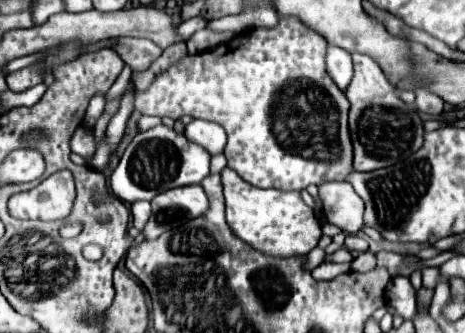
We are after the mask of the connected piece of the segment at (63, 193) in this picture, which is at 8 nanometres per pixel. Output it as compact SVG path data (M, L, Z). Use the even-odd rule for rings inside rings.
M58 171L50 175L36 187L36 193L30 191L30 199L36 201L36 207L42 209L46 221L66 219L74 203L74 179L70 171Z

